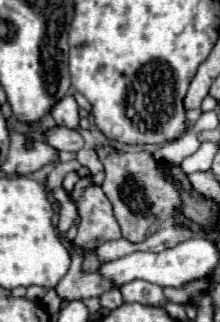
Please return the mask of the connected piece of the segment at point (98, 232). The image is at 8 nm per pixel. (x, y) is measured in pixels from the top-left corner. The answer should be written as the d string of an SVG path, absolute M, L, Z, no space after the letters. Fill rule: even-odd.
M83 176L75 184L75 206L81 218L75 238L77 246L85 250L95 250L103 242L121 238L111 202L103 194L101 186L91 182L91 176Z

